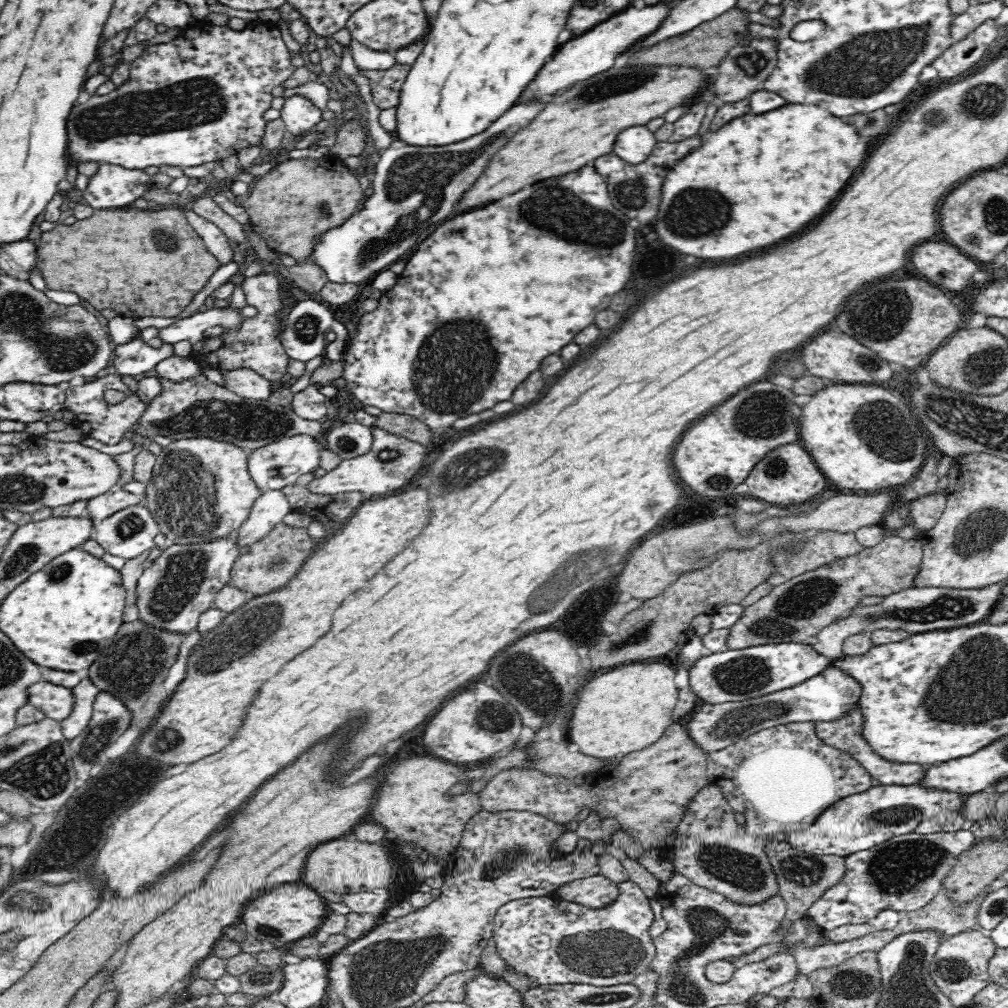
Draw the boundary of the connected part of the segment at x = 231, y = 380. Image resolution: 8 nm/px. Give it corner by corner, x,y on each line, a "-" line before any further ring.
236,368
236,370
220,370
224,378
226,390
234,392
241,398
268,400
275,385
253,370

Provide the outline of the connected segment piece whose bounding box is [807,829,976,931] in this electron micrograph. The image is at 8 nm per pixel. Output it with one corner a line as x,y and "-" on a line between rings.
969,830
944,831
931,834
911,832
889,838
886,842
872,848
858,851
844,857
846,873
842,881
826,890
824,895
812,904
807,916
814,920
821,930
834,930
845,925
867,924
880,912
890,909
910,912
927,906
942,890
942,880
950,874
956,859
970,848
976,834

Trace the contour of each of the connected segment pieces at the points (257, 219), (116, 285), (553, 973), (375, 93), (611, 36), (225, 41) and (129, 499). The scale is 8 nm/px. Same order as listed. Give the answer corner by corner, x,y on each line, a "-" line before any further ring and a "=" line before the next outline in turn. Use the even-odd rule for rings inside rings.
304,157
274,165
270,172
252,183
251,190
241,204
249,214
251,228
264,239
269,248
278,254
292,256
298,264
310,258
315,244
314,237
346,222
358,210
357,204
364,195
356,175
343,162
331,158
326,163
319,164
317,160
319,159
=
135,206
95,209
89,218
76,220
70,225
59,223
54,230
43,232
35,268
40,271
48,289
76,292
82,302
97,313
104,308
112,308
119,316
131,319
178,316
221,266
221,262
207,250
200,235
190,226
185,211
178,207
142,210
=
634,882
618,883
618,899
602,909
590,909
554,896
531,897
504,904
496,913
492,943
513,972
522,972
537,985
589,984
597,987
631,983
648,969
655,947
649,934
654,922
648,896
=
396,63
392,68
388,68
388,70
361,71
361,73
369,78
373,102
380,110
398,106
401,88
410,67
405,64
=
664,2
656,4
656,6
646,6
642,10
626,8
624,12
615,12
604,22
598,24
596,28
586,32
584,36
578,35
578,38
566,42
556,54
545,62
544,68
538,72
538,78
534,78
534,82
530,82
530,88
526,88
526,92
522,94
522,98
518,98
518,102
525,105
530,101
539,101
546,96
556,96
560,90
564,90
578,81
592,78
598,72
608,70
612,66
612,62
616,60
616,56
620,56
626,48
630,48
640,38
654,32
660,26
660,22
668,16
668,10
670,8
=
254,20
250,26
242,30
233,30
228,25
217,26
210,23
194,23
184,28
184,35
178,35
172,42
168,44
156,44
144,50
140,57
129,63
130,78
128,82
124,82
122,86
117,86
116,90
112,90
108,94
91,95
91,97
83,104
74,105
70,111
67,131
68,131
68,148
67,158
74,161
76,166
80,162
97,162
110,163
111,165
120,165
127,169
144,169
148,166
200,166
208,162
216,162
216,160
224,160
232,154
238,154
242,148
250,148
250,146
260,146
262,138
264,138
264,130
266,130
267,121
264,119
264,112
270,108
272,104
272,90
282,82
288,80
291,74
296,70
296,65
291,61
291,54
282,40
280,29
276,25
266,22
=
114,485
108,492
89,499
86,514
88,514
89,518
92,518
93,523
96,524
113,516
112,514
119,510
141,503
144,503
144,496
129,493
117,485

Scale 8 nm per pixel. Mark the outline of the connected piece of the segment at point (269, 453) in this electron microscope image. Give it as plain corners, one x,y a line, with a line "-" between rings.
296,434
278,439
276,442
266,444
266,446
262,446
248,455
247,470
262,492
281,490
285,486
294,484
300,476
312,472
319,466
322,447
324,447
322,441
307,434

